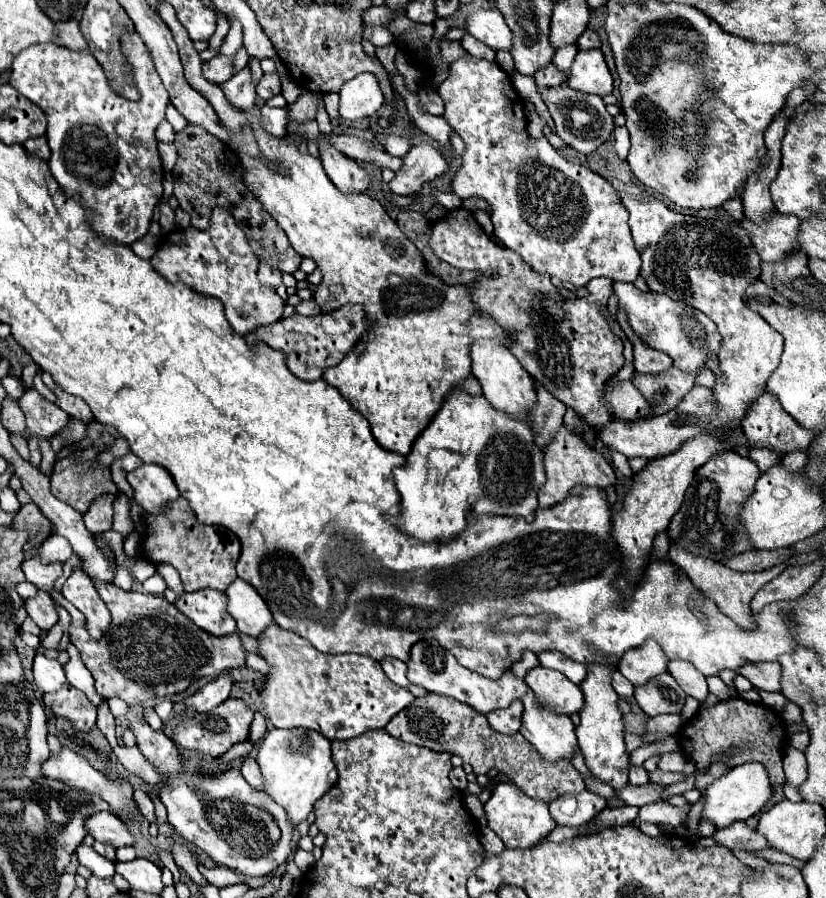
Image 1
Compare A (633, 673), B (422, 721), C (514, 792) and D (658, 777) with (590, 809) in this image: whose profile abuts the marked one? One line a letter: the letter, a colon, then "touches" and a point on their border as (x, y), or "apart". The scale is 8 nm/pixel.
A: apart
B: touches (567, 793)
C: touches (551, 814)
D: apart

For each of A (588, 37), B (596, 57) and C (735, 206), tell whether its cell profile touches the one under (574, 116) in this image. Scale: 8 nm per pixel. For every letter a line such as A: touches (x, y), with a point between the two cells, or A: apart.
A: apart
B: touches (582, 91)
C: apart

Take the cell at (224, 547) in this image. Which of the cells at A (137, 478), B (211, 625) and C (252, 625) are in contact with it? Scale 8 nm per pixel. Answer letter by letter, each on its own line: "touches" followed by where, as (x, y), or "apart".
A: touches (160, 509)
B: touches (205, 587)
C: touches (230, 583)

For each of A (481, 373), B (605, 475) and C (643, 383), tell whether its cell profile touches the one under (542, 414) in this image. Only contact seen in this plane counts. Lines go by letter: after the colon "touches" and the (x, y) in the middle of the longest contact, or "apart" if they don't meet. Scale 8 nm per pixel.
A: touches (534, 389)
B: touches (552, 435)
C: apart

